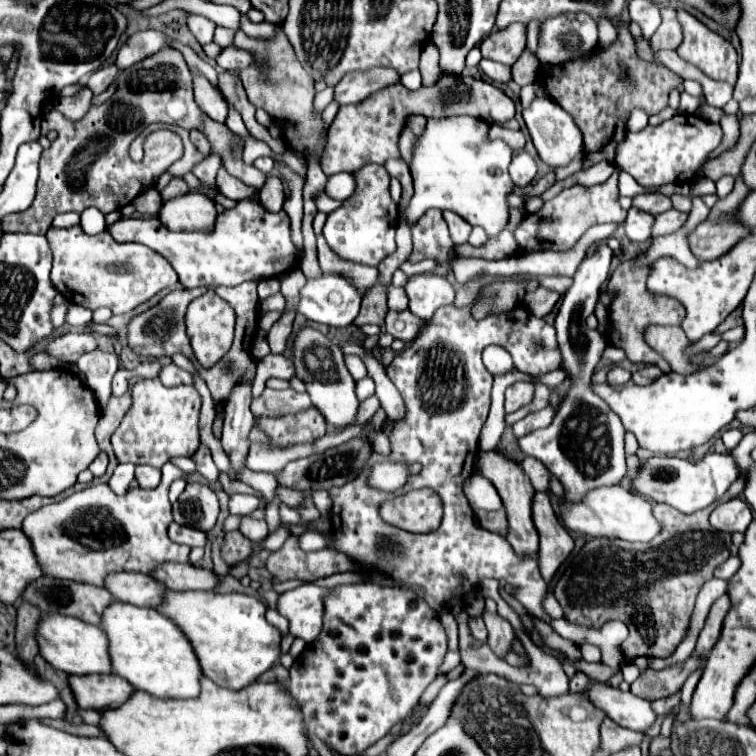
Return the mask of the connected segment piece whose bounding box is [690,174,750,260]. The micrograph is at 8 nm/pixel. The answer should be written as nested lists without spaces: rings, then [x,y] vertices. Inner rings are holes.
[[[738,174],[734,190],[712,206],[706,222],[702,222],[690,236],[690,248],[698,260],[720,258],[720,254],[726,254],[736,242],[750,234],[750,228],[736,220],[736,210],[740,210],[740,204],[748,194],[750,188],[742,174]]]

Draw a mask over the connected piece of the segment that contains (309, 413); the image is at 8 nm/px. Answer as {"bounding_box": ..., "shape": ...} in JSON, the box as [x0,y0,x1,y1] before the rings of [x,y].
{"bounding_box":[258,406,326,448],"shape":[[[314,406],[298,414],[258,420],[258,428],[276,448],[286,448],[300,442],[316,442],[326,434],[326,426],[324,416]]]}

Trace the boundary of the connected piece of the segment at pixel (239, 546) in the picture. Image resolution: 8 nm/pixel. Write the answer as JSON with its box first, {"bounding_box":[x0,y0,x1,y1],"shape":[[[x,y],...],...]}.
{"bounding_box":[222,530,252,564],"shape":[[[240,530],[226,534],[224,544],[222,544],[222,558],[228,564],[236,564],[236,562],[246,560],[250,556],[250,552],[252,552],[252,542]]]}

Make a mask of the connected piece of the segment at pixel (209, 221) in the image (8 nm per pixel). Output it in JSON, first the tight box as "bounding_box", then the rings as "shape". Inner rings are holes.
{"bounding_box":[160,192,216,234],"shape":[[[188,192],[180,198],[168,200],[160,210],[160,222],[170,230],[196,230],[210,234],[216,222],[216,206],[204,194]]]}

